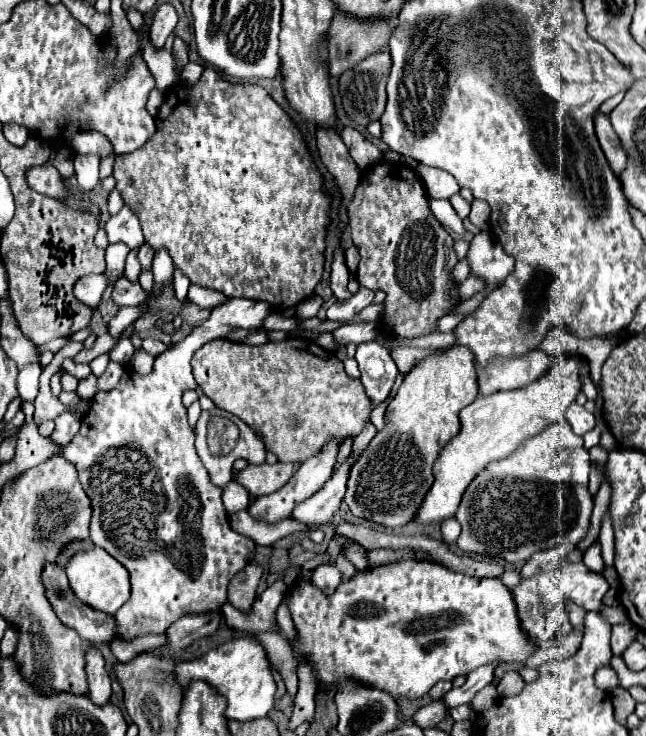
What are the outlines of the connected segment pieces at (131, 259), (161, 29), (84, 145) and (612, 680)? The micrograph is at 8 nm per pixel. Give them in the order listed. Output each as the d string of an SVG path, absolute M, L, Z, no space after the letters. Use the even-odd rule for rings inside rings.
M130 250L128 258L126 258L126 270L124 270L124 276L126 276L128 280L138 280L138 276L140 276L140 272L142 272L142 266L140 266L136 254L138 254L138 250Z
M162 4L158 10L156 10L156 16L154 16L154 22L150 26L150 44L154 48L162 48L166 38L172 34L174 26L178 22L178 16L176 16L176 10L170 6L170 4Z
M78 132L70 140L70 148L74 154L98 154L102 158L114 152L110 140L100 132Z
M608 664L608 666L602 666L598 672L596 672L596 686L600 688L600 690L604 690L604 692L612 692L620 682L618 682L618 676L616 676L616 672L612 670L612 666Z

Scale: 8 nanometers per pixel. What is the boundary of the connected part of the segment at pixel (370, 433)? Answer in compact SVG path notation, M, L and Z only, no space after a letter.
M366 422L366 428L354 438L354 446L352 446L352 456L354 456L354 458L358 458L358 456L364 452L366 444L374 438L374 434L376 434L376 428L374 428L370 422Z

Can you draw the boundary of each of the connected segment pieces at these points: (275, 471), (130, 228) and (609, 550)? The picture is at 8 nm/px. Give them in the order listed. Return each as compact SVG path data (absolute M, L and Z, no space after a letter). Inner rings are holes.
M276 462L276 464L258 464L258 466L248 466L242 470L234 480L240 482L248 492L256 496L272 494L280 490L294 474L294 464L290 462Z
M122 206L122 210L106 222L106 232L110 242L124 242L128 248L140 248L144 244L142 228L138 222L138 214L130 206Z
M604 516L604 524L600 530L600 546L602 546L602 558L604 564L614 568L614 532L612 532L612 522L610 516Z

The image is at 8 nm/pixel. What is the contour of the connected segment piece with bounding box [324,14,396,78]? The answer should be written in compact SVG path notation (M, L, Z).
M336 14L332 18L332 24L330 24L328 32L324 34L326 36L326 50L328 50L326 64L328 64L330 76L338 78L342 72L346 72L348 68L352 68L354 64L358 64L360 60L364 60L372 52L378 52L382 46L386 46L388 44L388 36L392 34L392 28L394 26L396 26L396 18L360 22L360 20L354 20L350 16Z

